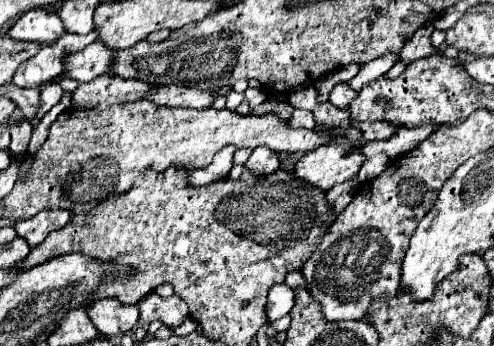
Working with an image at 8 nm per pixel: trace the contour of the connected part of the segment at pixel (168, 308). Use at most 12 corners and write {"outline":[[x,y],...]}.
{"outline":[[155,292],[137,302],[143,324],[159,320],[171,330],[189,316],[179,296]]}

